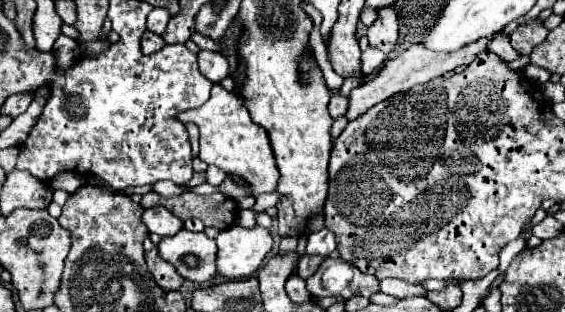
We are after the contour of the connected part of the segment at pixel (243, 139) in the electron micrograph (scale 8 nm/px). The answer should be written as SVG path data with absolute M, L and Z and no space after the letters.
M214 84L212 96L206 104L194 110L180 112L176 116L182 124L196 124L200 130L200 158L206 164L214 164L222 168L226 174L236 174L244 178L254 196L262 192L274 192L278 184L278 168L274 162L274 154L270 150L270 140L266 130L256 126L246 110L244 102L232 92L224 90L220 84Z

